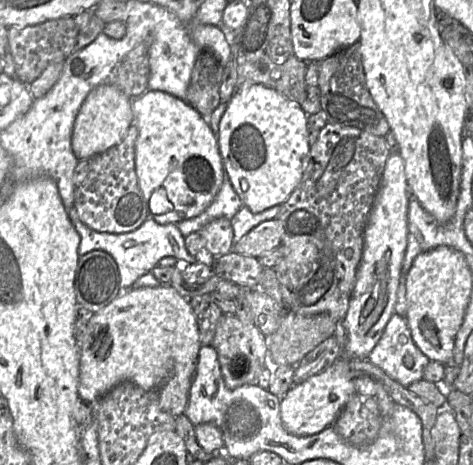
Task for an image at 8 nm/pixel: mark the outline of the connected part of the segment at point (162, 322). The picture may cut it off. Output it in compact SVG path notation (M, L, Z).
M168 284L123 290L104 308L95 312L87 323L87 333L80 347L79 398L92 404L119 383L130 381L145 391L155 390L160 407L177 417L184 413L187 406L201 346L197 322L189 300L177 290Z

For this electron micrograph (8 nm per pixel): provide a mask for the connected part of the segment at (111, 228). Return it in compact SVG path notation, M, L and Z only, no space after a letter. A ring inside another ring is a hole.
M131 124L120 143L95 156L78 161L74 170L74 206L80 221L98 232L126 233L147 218L147 204L139 188L135 169L138 129Z

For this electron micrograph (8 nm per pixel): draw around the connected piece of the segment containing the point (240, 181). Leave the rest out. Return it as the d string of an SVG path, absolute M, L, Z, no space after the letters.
M244 84L236 89L227 102L220 120L217 141L224 163L225 177L231 182L243 205L260 213L283 204L300 183L311 145L307 139L308 114L298 102L261 84Z

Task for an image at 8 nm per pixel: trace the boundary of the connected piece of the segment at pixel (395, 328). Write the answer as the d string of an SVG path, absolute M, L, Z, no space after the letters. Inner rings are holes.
M395 313L388 321L378 343L370 352L368 360L404 387L423 379L424 368L430 361L415 345L406 319Z

